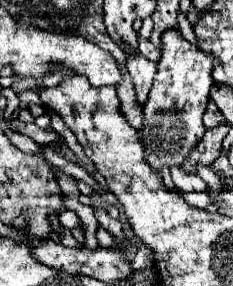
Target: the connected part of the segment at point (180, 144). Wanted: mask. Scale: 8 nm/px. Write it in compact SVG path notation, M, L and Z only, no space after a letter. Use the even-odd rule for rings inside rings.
M170 29L162 35L162 57L158 63L158 73L154 77L148 101L142 107L144 125L138 131L138 137L148 153L146 161L152 169L182 165L204 135L206 127L202 123L202 115L210 99L210 87L214 83L210 73L210 53L204 53L198 47L190 45L186 39L182 39L178 29Z

